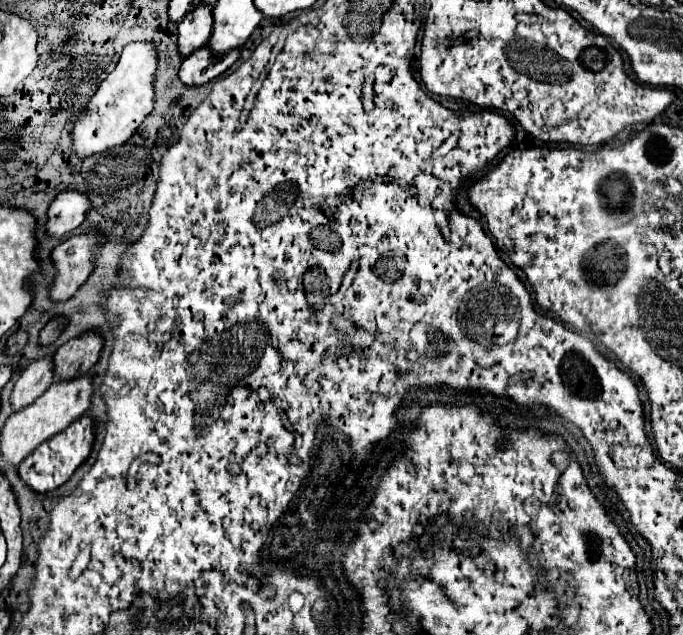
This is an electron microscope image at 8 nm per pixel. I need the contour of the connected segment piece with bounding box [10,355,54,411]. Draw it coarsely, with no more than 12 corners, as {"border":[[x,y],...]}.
{"border":[[52,355],[28,365],[10,395],[12,409],[34,403],[54,383]]}

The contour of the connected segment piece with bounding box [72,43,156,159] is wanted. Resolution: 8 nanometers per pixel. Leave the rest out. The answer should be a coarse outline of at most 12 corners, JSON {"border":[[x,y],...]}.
{"border":[[152,43],[124,47],[72,129],[88,159],[124,145],[154,107]]}

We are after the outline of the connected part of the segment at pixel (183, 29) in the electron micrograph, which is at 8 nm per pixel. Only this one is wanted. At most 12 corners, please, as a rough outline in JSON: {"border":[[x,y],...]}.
{"border":[[200,5],[178,23],[180,57],[210,41],[212,7]]}

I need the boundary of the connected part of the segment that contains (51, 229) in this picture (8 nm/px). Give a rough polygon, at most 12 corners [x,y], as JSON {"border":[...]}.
{"border":[[60,193],[48,207],[44,231],[58,239],[84,221],[82,193]]}

